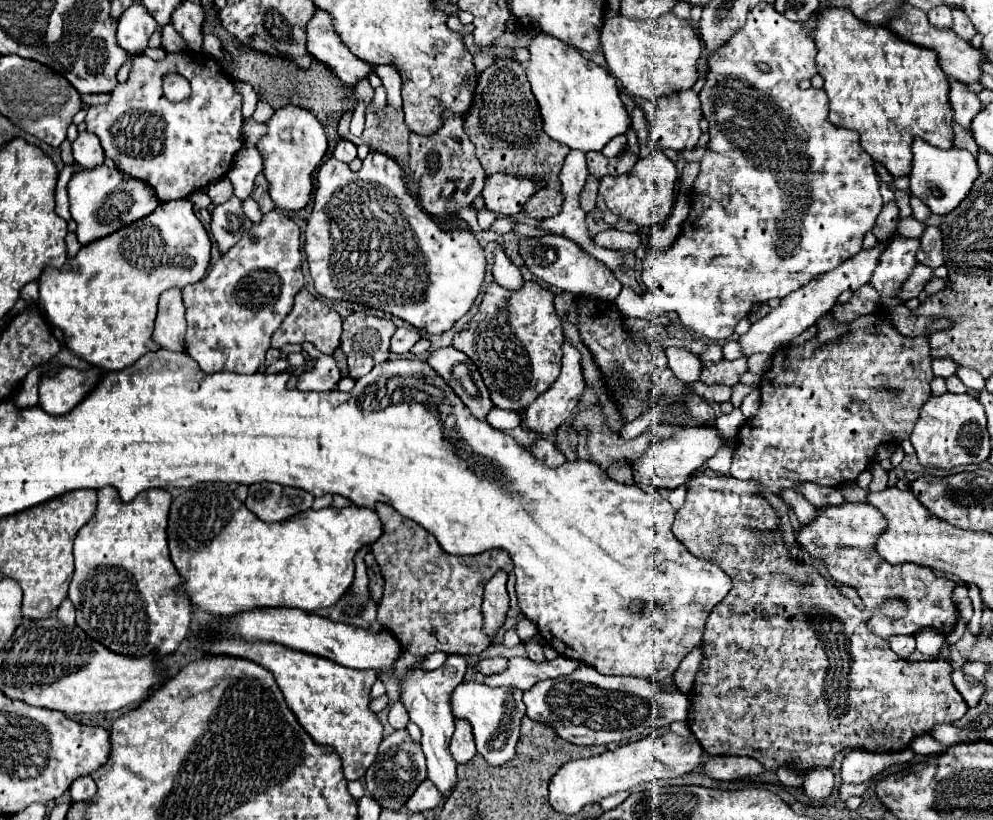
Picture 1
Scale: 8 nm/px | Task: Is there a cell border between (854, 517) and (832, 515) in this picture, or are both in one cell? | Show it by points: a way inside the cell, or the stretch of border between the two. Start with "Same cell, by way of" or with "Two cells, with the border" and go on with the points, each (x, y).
Same cell, by way of (843, 513)

